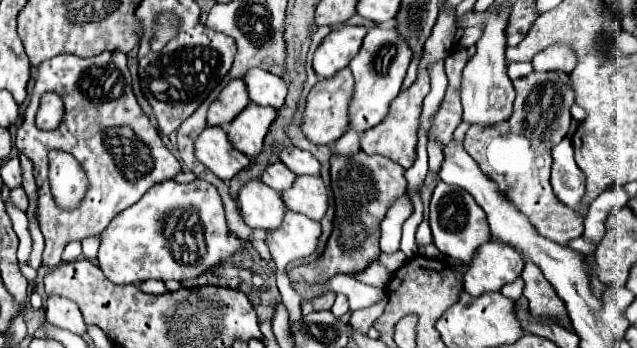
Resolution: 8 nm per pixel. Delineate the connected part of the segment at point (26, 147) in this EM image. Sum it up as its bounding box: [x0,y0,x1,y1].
[16,52,182,268]

